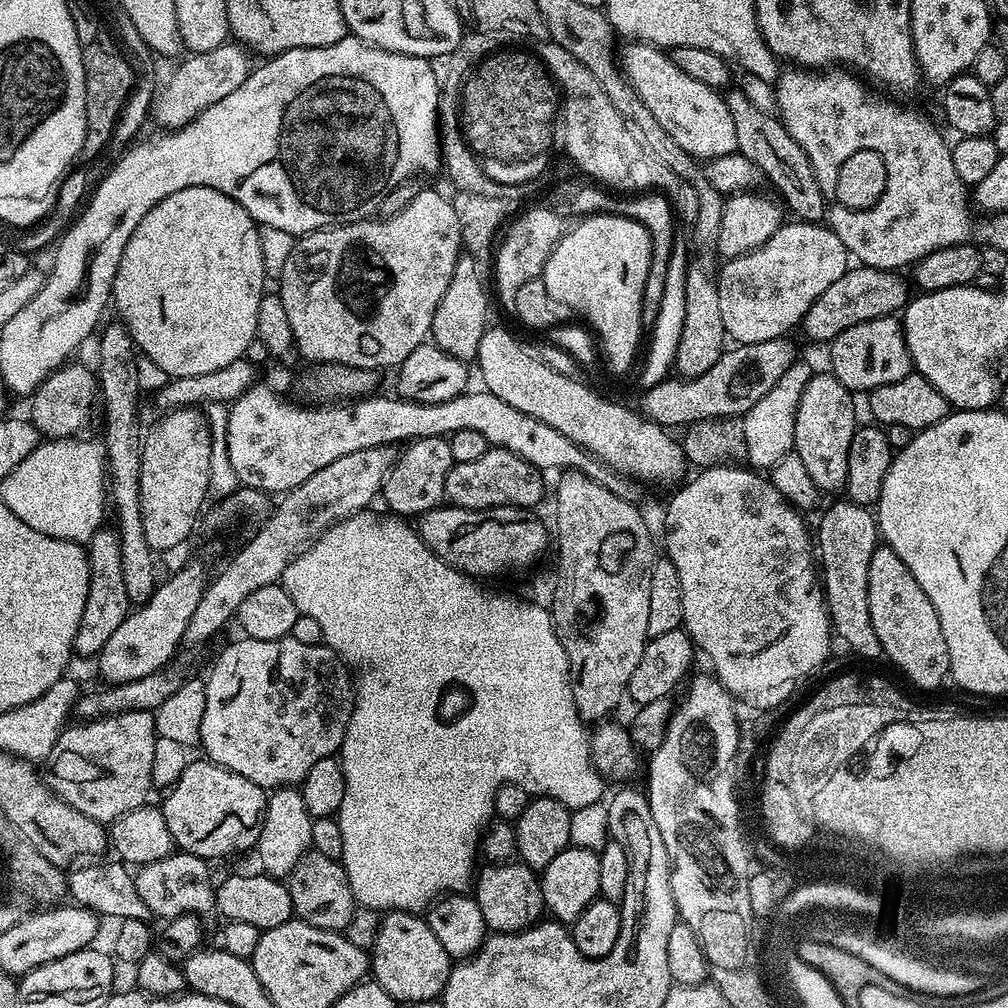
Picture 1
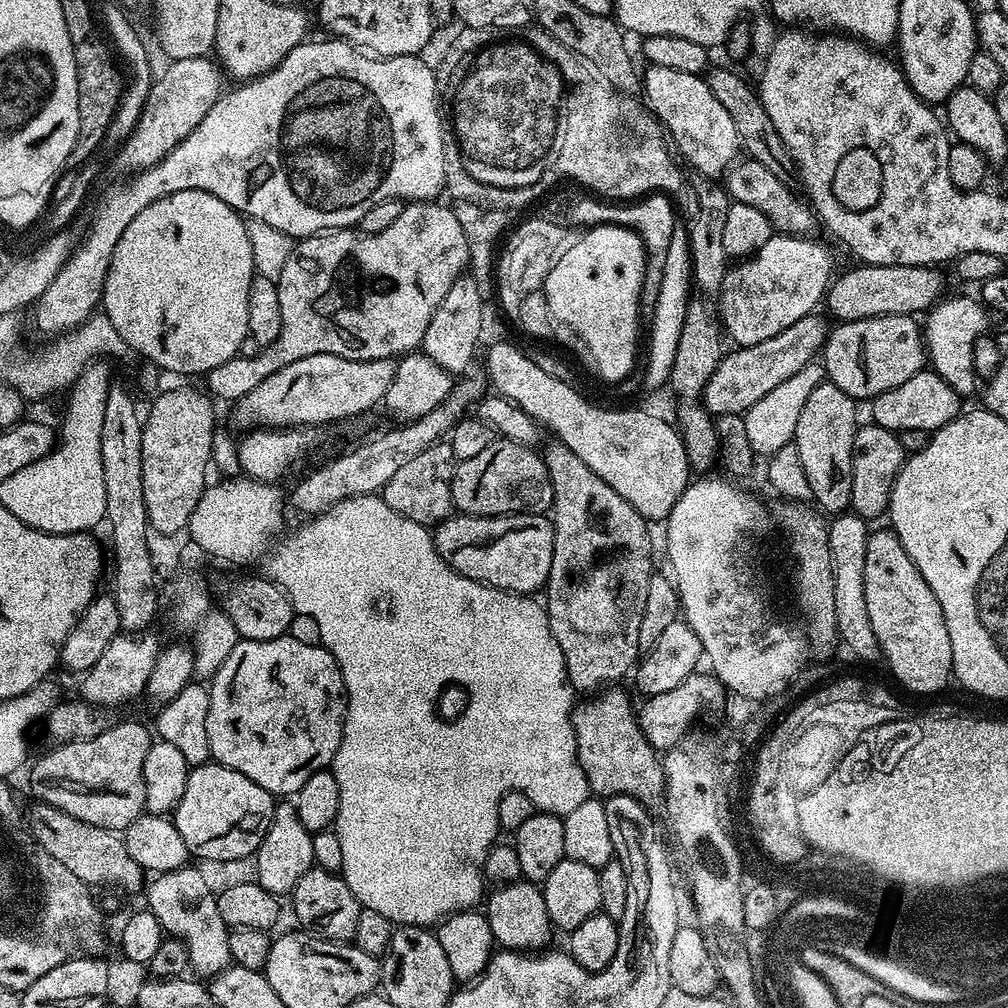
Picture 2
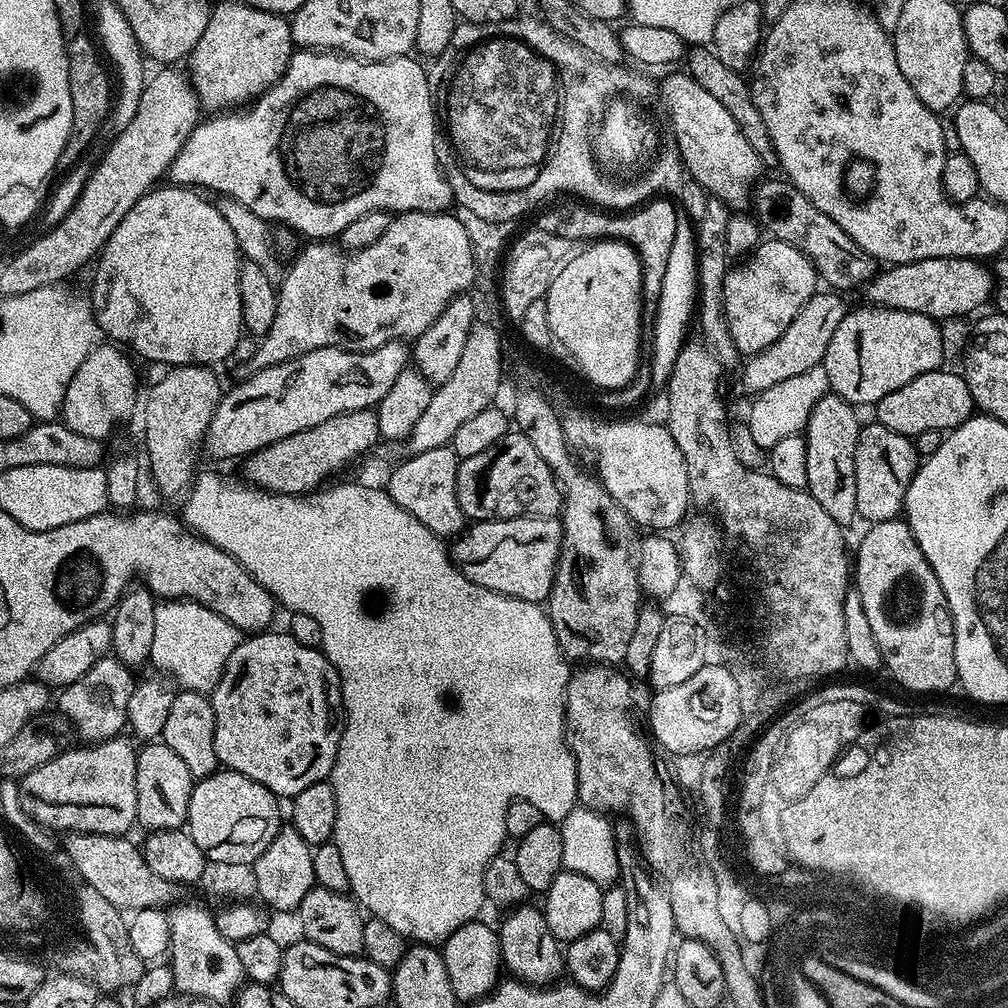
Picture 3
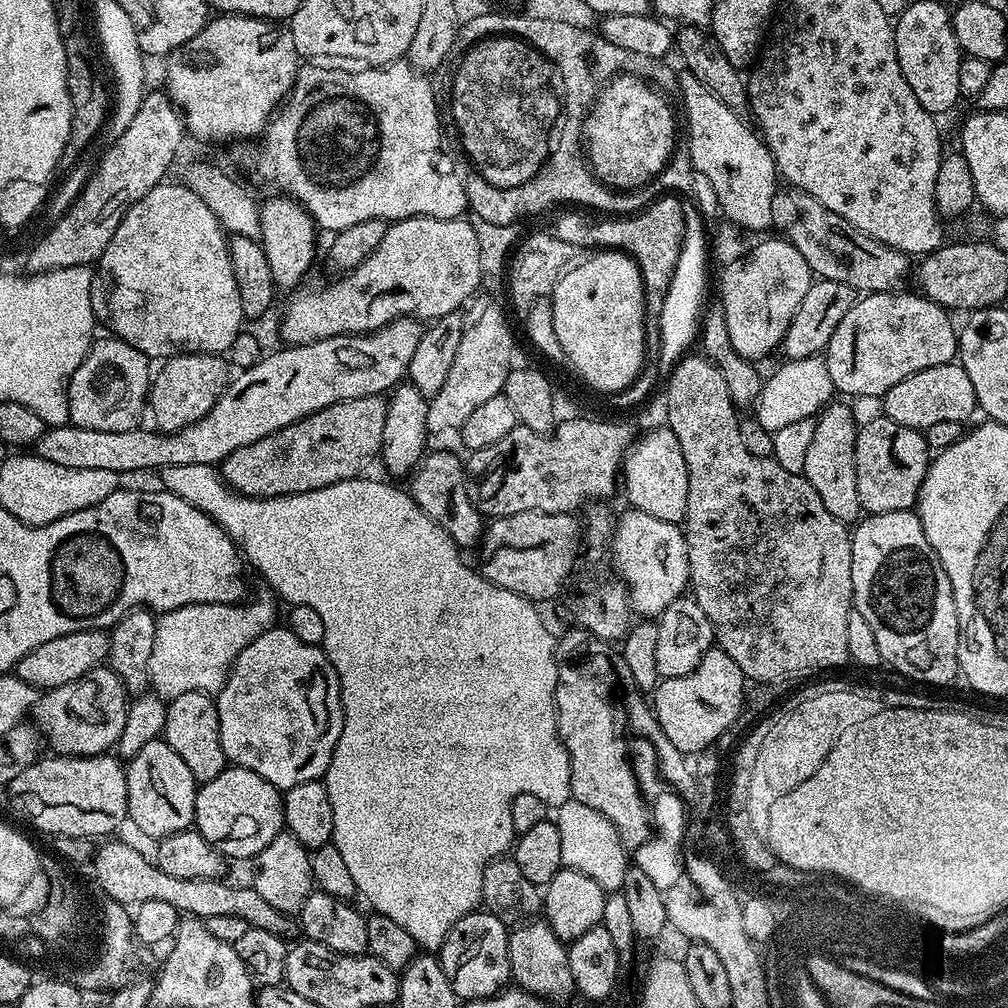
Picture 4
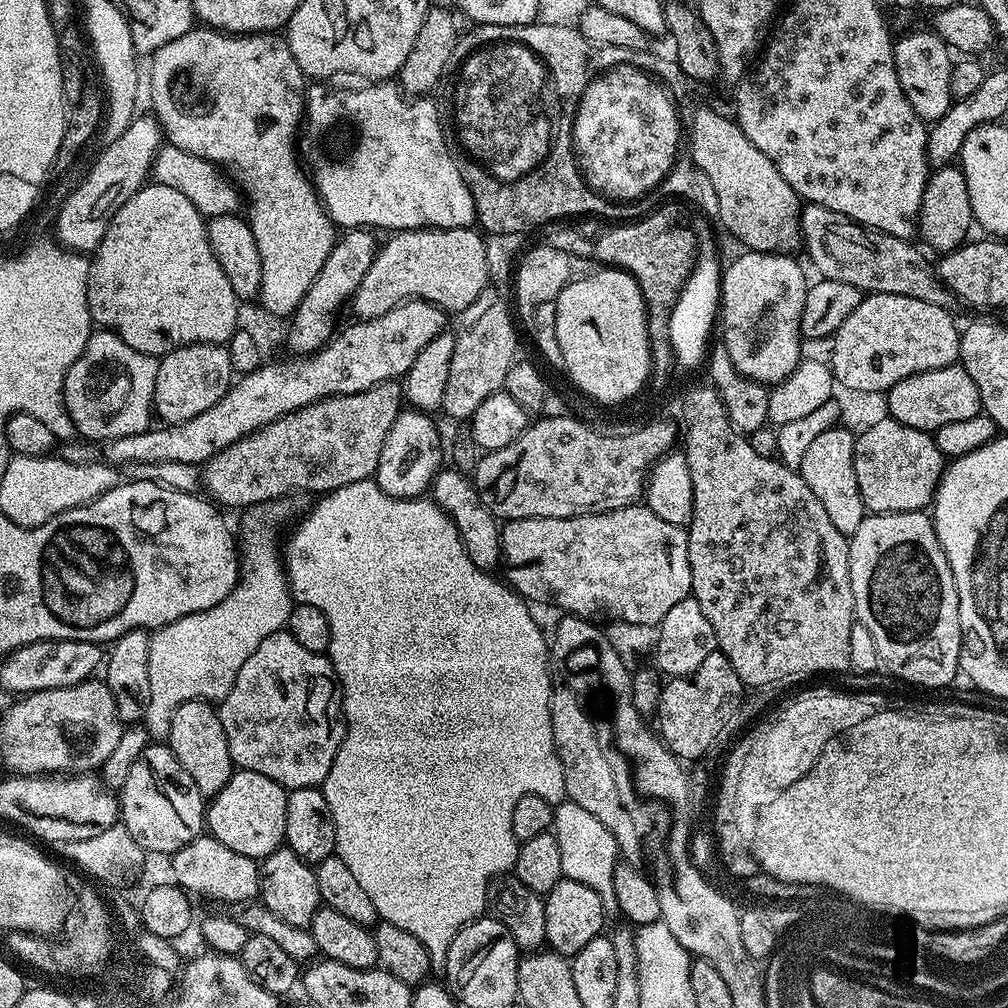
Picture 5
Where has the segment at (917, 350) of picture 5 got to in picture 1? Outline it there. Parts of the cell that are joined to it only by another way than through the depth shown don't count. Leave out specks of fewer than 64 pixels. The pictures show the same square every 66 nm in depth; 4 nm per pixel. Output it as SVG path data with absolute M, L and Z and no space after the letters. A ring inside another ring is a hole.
M883 316L870 322L858 322L858 326L842 330L842 334L838 334L836 339L831 341L830 348L831 373L853 394L867 394L878 386L898 382L913 371L912 359L904 337L904 326L896 316Z

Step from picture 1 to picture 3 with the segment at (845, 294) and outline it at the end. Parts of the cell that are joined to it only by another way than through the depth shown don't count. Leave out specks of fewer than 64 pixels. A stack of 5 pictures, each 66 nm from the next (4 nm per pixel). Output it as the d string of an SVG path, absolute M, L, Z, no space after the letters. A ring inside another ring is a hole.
M971 256L922 258L918 262L893 264L877 271L863 285L862 292L869 305L914 310L937 322L945 322L951 316L964 316L982 307L987 300L989 303L994 296L994 275L987 263Z

